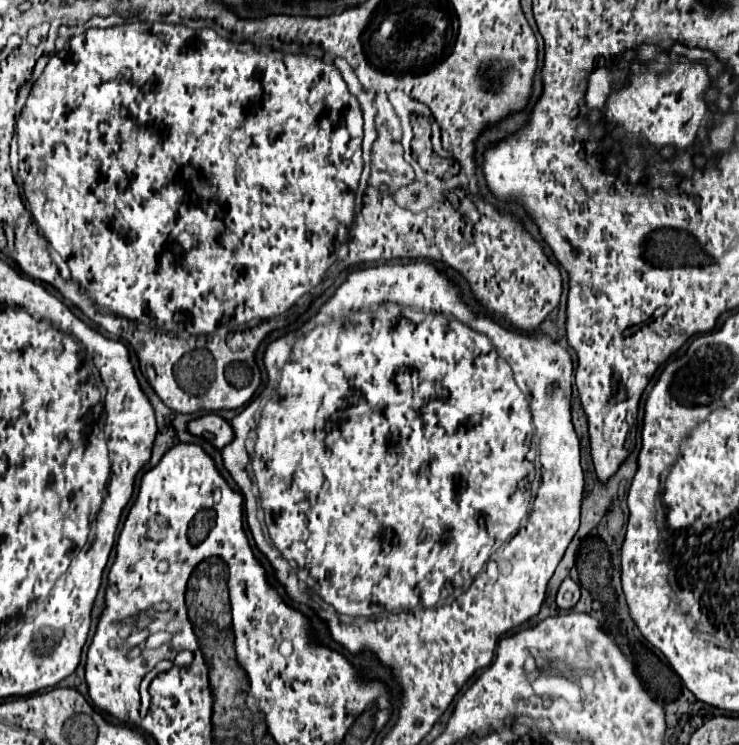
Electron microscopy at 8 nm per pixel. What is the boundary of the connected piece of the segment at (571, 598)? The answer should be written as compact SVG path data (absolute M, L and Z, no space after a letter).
M566 578L562 584L560 584L560 590L558 590L558 596L556 596L556 604L558 608L562 610L570 610L576 606L580 598L580 588L578 584L572 580L572 578Z

